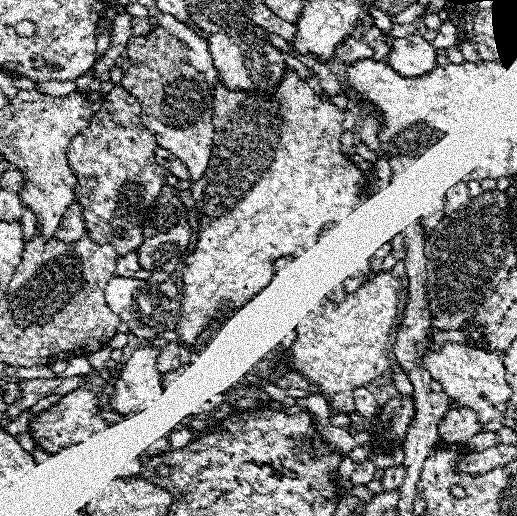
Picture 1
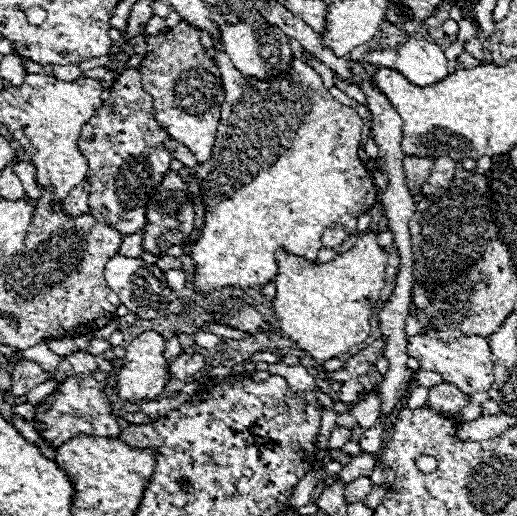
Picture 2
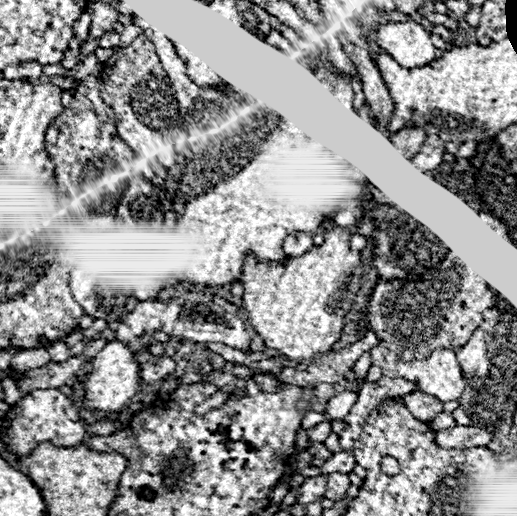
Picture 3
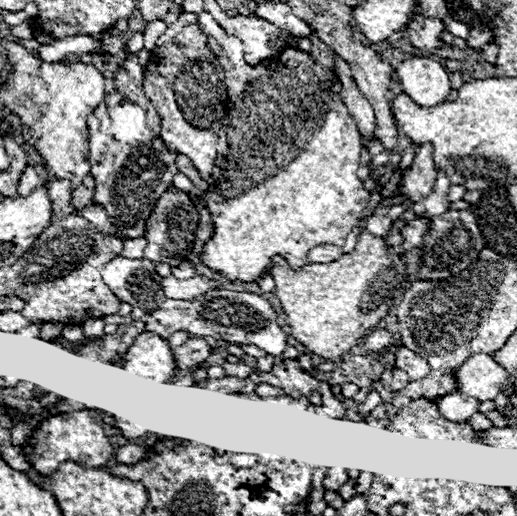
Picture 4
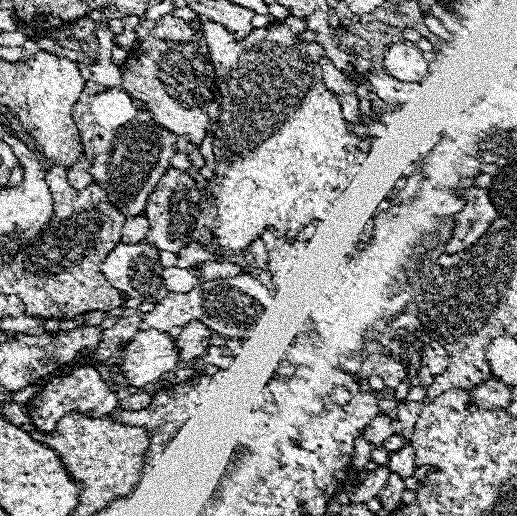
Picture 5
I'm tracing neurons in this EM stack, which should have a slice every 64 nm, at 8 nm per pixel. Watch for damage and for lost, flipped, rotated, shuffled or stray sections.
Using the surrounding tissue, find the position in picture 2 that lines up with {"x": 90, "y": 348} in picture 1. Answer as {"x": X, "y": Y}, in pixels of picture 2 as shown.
{"x": 85, "y": 331}

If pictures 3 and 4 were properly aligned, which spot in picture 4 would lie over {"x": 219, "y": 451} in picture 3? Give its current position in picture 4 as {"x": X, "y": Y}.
{"x": 230, "y": 497}

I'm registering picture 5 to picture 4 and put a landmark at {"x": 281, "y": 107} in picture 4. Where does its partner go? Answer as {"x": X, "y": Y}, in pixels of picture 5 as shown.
{"x": 263, "y": 88}

